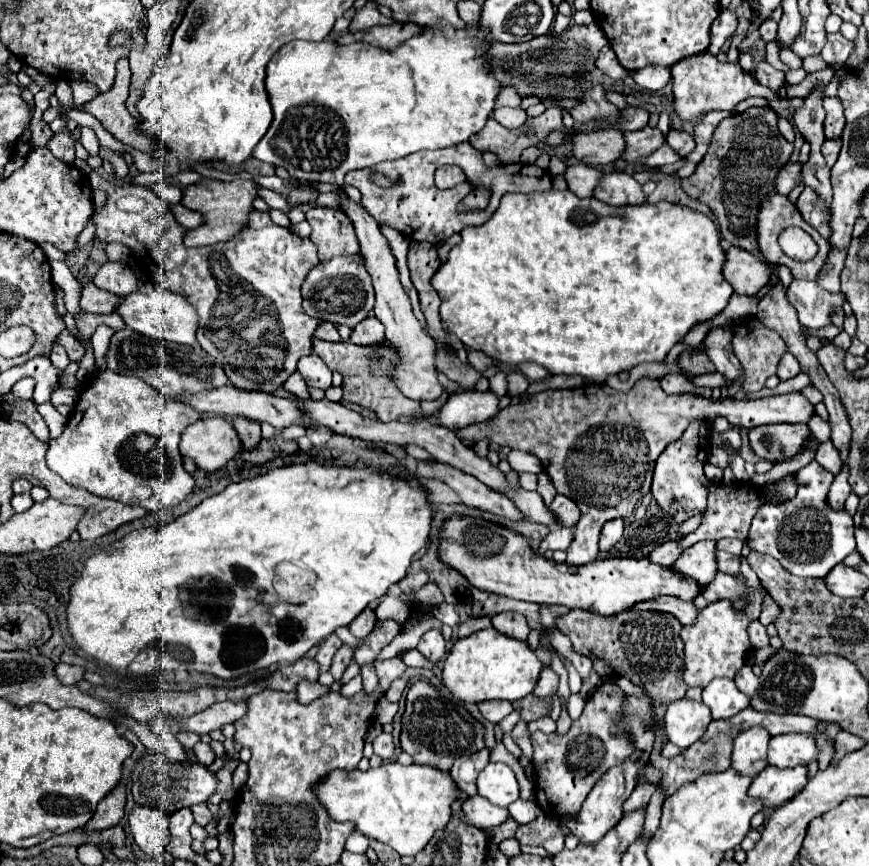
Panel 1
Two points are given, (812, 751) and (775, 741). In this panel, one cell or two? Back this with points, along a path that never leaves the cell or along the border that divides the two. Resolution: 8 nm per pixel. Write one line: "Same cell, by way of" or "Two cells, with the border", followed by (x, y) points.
Same cell, by way of (794, 743)

